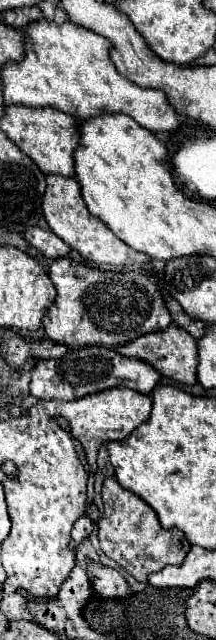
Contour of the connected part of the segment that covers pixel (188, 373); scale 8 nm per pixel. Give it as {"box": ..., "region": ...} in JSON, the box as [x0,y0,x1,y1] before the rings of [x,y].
{"box":[116,323,198,385],"region":[[[174,323],[166,331],[148,333],[148,335],[142,335],[142,337],[130,341],[130,343],[118,345],[116,351],[126,355],[126,357],[136,357],[136,359],[142,359],[142,361],[154,365],[164,377],[170,377],[174,381],[182,381],[186,385],[194,385],[196,383],[196,367],[198,367],[196,339],[190,337],[182,327],[178,327]]]}

